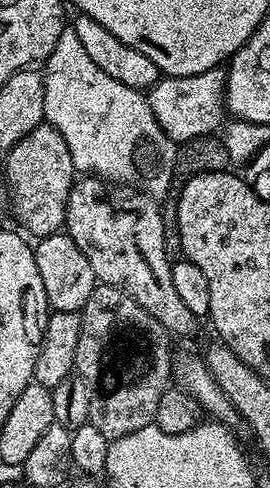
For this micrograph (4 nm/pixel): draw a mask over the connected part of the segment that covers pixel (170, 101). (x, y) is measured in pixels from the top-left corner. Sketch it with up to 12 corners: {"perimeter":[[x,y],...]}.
{"perimeter":[[225,74],[162,75],[148,89],[167,138],[212,136],[227,116]]}

